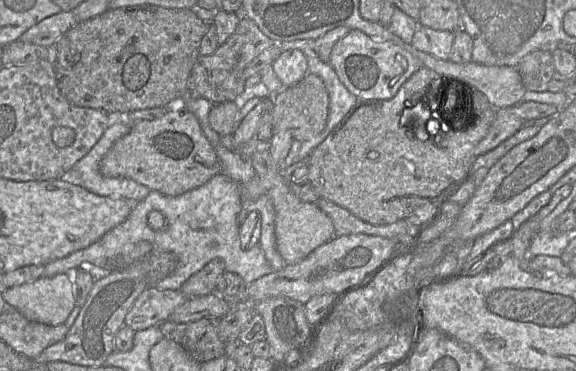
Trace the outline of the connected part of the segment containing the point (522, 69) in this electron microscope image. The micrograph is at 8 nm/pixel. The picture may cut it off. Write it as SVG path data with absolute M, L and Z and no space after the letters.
M549 48L537 49L527 54L517 65L526 90L543 92L556 72L552 51Z

